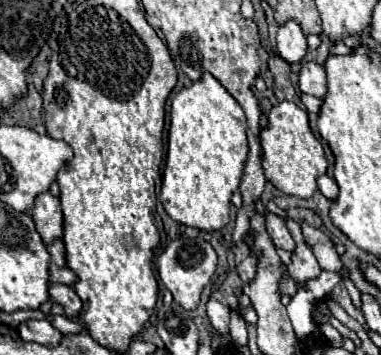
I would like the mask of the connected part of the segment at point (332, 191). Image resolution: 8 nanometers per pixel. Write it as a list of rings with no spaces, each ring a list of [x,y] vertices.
[[[319,176],[317,178],[317,186],[319,186],[319,190],[321,190],[321,194],[325,196],[325,198],[329,198],[329,200],[335,200],[337,198],[337,192],[339,192],[339,188],[337,188],[337,182],[331,178],[331,176]]]

